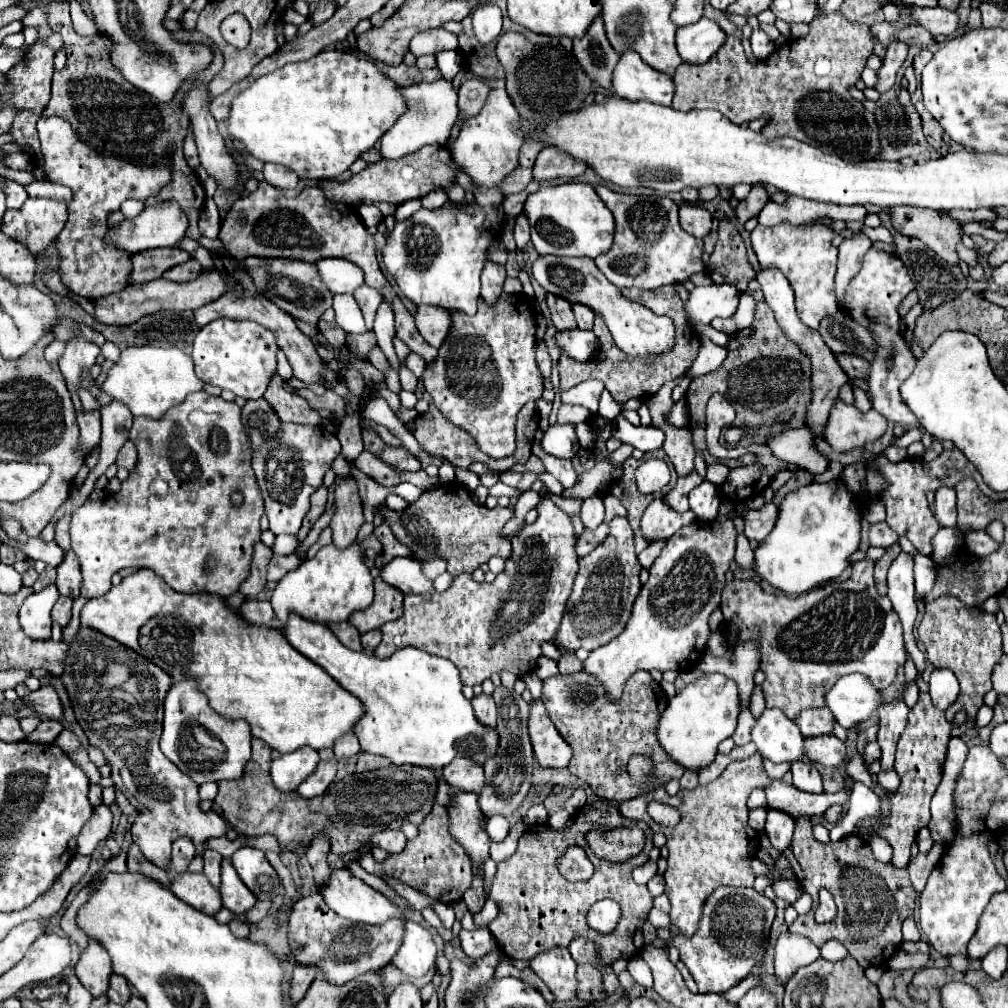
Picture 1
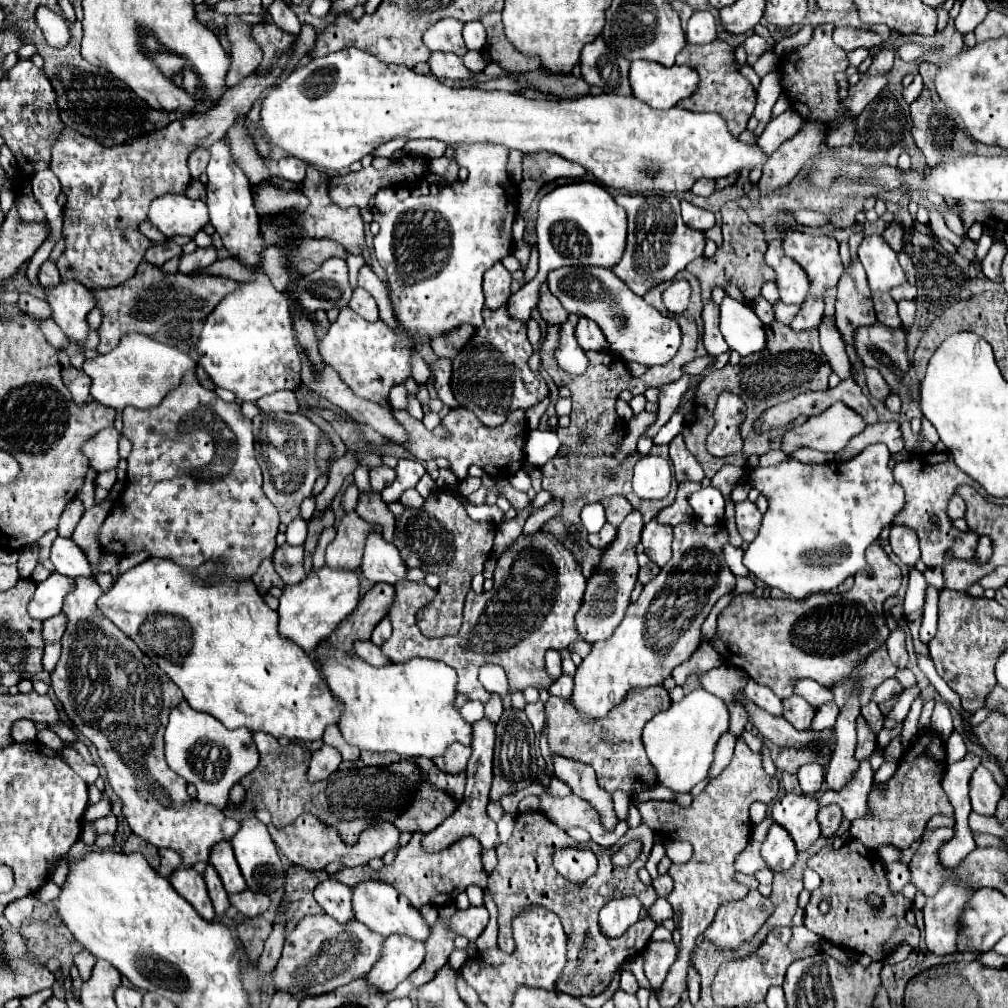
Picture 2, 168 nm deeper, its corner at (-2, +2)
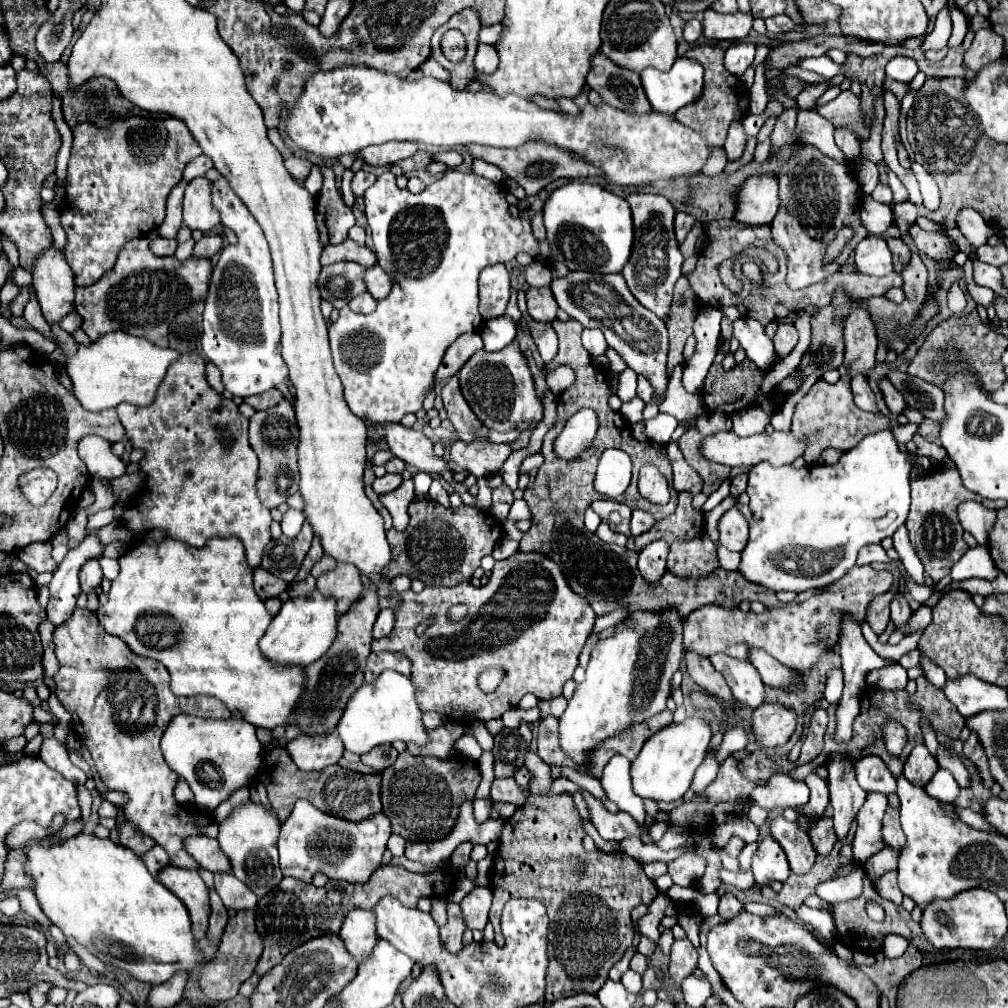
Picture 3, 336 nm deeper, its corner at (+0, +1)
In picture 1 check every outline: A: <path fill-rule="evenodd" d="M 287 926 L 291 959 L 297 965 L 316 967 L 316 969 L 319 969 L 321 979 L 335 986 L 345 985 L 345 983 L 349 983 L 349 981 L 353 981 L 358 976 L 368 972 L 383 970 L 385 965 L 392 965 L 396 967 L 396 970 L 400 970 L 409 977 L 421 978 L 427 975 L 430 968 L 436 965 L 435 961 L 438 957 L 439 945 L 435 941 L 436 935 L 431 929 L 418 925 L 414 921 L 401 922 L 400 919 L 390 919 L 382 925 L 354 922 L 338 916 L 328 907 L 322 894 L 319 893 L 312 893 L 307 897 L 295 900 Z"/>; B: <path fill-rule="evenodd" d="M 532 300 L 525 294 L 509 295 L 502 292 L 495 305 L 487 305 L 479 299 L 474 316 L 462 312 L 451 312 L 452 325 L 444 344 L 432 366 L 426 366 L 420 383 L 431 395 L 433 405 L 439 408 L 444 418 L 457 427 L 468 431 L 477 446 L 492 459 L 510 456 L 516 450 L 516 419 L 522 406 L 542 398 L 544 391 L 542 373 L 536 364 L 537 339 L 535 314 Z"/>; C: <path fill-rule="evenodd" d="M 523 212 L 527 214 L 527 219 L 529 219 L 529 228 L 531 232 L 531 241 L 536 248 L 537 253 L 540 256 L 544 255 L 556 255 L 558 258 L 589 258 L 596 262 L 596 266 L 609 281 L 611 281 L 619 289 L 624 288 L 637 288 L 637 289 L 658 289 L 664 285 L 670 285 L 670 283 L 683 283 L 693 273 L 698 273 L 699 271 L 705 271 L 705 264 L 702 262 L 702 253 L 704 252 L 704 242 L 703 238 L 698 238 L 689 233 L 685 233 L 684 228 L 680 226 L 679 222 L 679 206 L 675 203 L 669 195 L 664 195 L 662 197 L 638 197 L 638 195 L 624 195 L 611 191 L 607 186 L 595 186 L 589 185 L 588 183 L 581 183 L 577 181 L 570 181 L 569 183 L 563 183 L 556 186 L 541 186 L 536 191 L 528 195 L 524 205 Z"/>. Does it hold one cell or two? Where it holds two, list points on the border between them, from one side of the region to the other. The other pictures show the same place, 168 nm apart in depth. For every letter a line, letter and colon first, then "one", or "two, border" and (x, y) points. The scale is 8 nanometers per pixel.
A: two, border (404, 922), (403, 935), (400, 939), (399, 947), (389, 960), (389, 964)
B: one
C: two, border (595, 187), (595, 192), (611, 212), (614, 219), (612, 244), (608, 250), (595, 260)

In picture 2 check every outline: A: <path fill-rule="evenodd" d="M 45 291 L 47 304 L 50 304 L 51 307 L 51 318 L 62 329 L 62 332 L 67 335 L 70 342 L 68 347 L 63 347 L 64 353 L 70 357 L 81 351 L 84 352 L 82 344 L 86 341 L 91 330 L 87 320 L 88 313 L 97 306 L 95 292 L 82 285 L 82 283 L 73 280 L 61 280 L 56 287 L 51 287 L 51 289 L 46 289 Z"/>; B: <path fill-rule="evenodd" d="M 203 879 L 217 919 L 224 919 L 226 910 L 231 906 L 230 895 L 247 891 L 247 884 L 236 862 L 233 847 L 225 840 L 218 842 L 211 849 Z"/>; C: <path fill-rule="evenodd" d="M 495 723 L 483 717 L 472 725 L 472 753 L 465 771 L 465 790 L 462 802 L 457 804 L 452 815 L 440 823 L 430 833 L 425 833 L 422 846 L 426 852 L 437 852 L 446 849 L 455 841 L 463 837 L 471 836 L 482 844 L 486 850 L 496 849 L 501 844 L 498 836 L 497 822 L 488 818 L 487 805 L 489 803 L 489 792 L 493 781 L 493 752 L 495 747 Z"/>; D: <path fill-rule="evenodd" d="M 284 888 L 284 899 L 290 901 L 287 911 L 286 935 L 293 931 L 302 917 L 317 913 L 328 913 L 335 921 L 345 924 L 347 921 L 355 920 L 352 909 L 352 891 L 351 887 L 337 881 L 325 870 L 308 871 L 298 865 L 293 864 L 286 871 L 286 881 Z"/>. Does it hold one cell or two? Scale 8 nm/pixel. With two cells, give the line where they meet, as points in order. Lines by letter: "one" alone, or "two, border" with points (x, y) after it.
A: one
B: two, border (209, 864), (217, 872), (223, 888), (229, 895)
C: one
D: two, border (329, 876), (322, 880), (312, 891), (315, 901), (323, 911)

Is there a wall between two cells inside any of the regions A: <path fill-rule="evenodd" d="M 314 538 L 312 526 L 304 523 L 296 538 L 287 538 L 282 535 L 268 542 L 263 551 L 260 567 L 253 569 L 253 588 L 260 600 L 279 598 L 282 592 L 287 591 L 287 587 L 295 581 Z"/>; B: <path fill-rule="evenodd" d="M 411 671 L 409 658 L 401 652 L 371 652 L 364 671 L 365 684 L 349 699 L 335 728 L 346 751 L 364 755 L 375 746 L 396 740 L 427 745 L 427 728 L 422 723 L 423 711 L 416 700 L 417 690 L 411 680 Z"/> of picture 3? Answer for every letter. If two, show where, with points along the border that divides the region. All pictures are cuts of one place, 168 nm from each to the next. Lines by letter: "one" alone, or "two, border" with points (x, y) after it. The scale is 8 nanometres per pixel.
A: two, border (260, 567), (280, 577), (288, 585)
B: two, border (410, 677), (393, 668), (386, 668), (373, 682), (365, 683)

